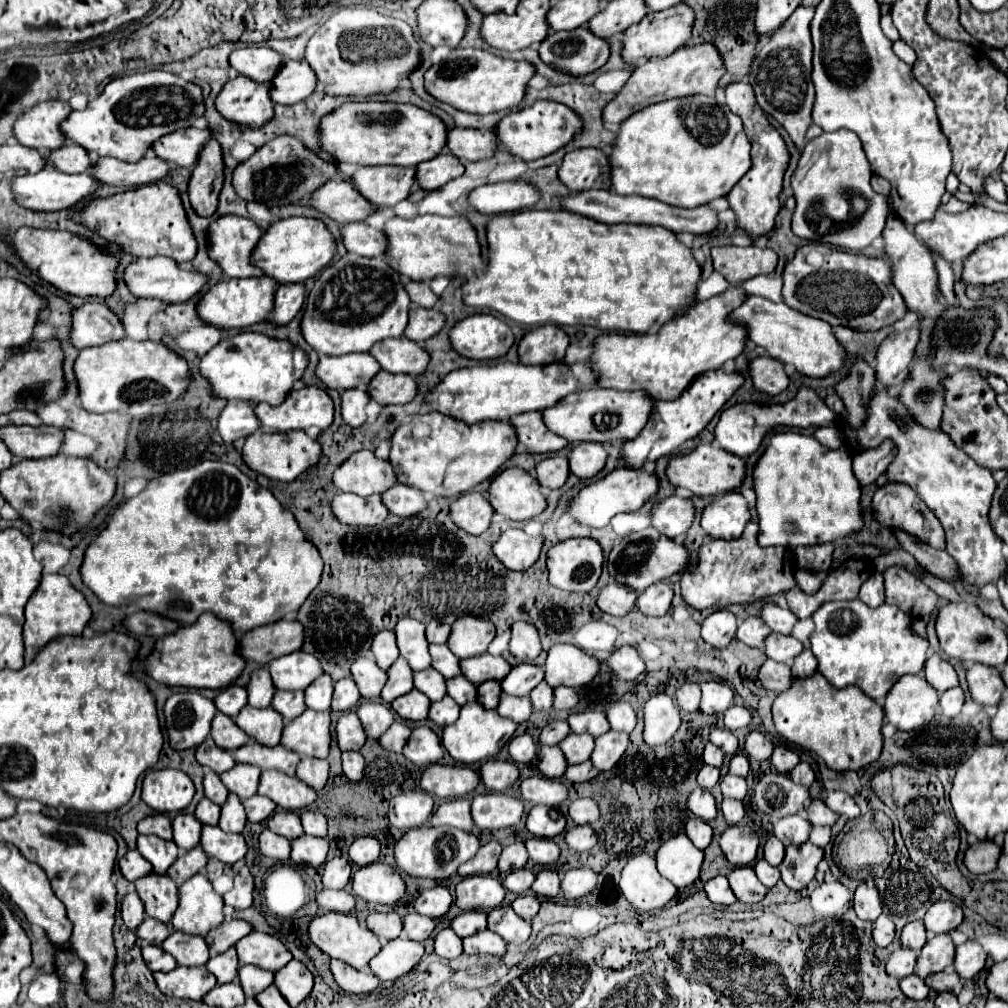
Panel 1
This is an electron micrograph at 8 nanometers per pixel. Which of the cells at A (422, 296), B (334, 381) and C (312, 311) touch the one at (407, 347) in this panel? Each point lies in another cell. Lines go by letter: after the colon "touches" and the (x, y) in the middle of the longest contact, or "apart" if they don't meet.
A: apart
B: touches (375, 359)
C: touches (384, 339)

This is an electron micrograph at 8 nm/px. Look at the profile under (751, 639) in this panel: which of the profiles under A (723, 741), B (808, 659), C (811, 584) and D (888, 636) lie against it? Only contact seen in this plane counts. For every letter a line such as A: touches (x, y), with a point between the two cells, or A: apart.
A: apart
B: apart
C: apart
D: apart

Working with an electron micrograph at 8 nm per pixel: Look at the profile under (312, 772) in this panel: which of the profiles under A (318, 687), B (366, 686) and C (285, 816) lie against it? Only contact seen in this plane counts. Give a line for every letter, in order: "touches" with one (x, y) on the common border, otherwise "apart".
A: apart
B: apart
C: apart

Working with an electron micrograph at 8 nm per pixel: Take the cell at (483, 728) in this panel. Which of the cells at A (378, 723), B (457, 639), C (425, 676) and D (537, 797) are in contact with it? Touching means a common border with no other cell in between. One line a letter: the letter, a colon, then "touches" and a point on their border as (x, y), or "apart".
A: apart
B: apart
C: apart
D: apart

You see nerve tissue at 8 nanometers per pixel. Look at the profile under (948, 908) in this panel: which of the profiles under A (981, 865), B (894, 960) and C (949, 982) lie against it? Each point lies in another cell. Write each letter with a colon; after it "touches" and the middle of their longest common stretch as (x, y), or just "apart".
A: apart
B: apart
C: apart

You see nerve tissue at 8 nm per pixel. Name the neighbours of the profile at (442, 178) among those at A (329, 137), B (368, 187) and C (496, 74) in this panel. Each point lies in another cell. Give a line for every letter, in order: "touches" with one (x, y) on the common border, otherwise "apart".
A: touches (431, 158)
B: touches (415, 176)
C: apart

